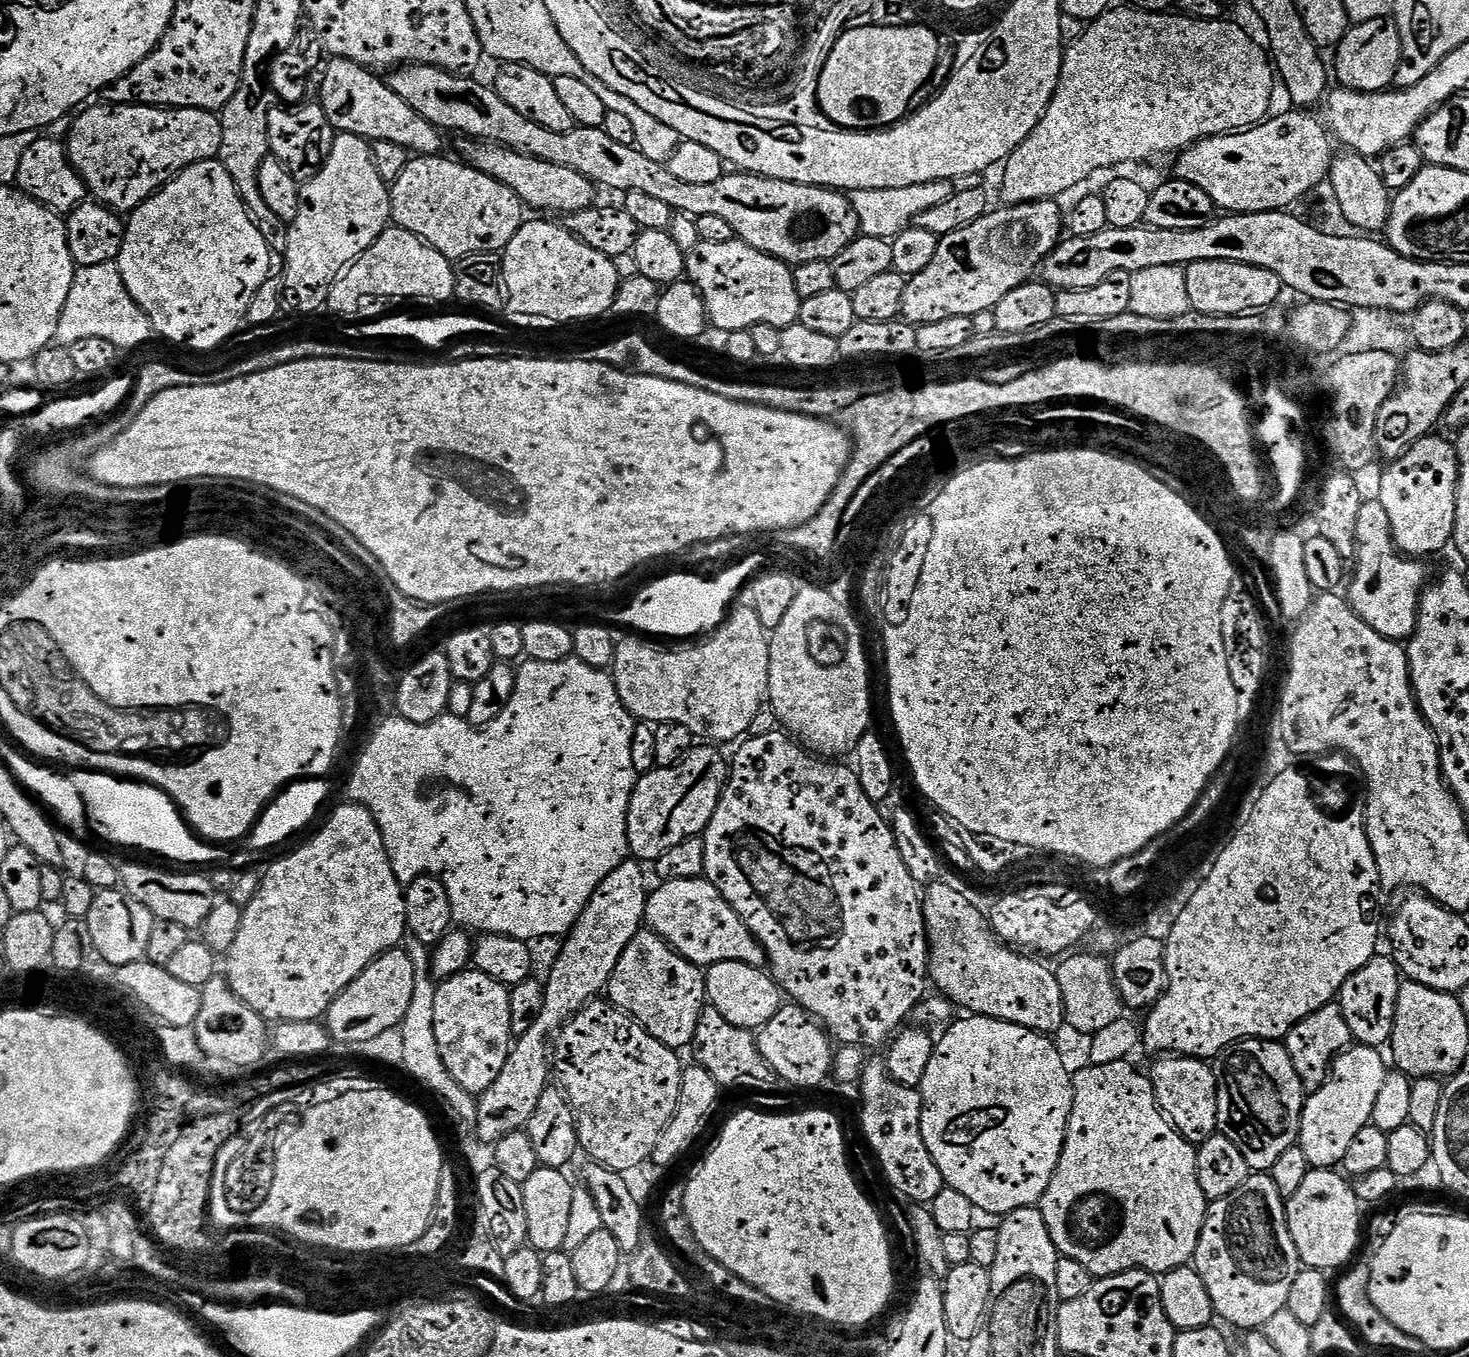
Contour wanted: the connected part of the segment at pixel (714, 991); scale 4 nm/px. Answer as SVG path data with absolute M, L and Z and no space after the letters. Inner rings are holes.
M718 962L707 965L704 981L708 991L707 1003L714 1010L718 1010L718 1014L722 1014L722 1018L726 1018L730 1026L758 1030L766 1026L766 1022L770 1022L770 1018L774 1018L774 1014L778 1014L782 1006L780 985L764 968L755 968L746 962Z

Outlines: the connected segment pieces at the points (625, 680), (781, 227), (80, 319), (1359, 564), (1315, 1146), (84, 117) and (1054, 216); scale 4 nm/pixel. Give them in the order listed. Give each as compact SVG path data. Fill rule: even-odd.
M751 606L738 608L725 619L719 628L715 629L714 635L708 638L713 638L713 640L705 639L703 642L695 643L698 645L688 650L676 652L658 650L648 645L651 643L644 638L621 639L617 643L616 658L612 663L610 675L616 684L618 698L622 698L626 710L633 718L653 726L658 724L686 726L686 730L690 730L693 737L700 739L701 736L704 739L701 741L704 742L736 739L739 741L751 729L754 714L758 714L758 710L765 707L768 695L770 636L764 631L762 622L758 622L755 608Z
M429 64L400 66L389 76L392 77L387 77L386 83L390 90L394 90L394 94L410 106L410 110L422 114L426 122L445 133L461 132L459 135L464 138L501 144L518 154L526 154L554 166L566 166L601 189L613 188L617 194L650 194L666 202L666 206L670 206L676 214L693 218L702 215L722 218L745 244L778 258L783 264L795 266L823 260L831 262L861 235L855 210L843 191L751 174L725 174L718 182L710 182L707 186L690 186L690 182L674 178L665 165L646 158L637 147L614 142L603 128L577 126L569 132L555 132L546 130L546 126L538 126L538 122L530 122L530 118L522 118L518 110L502 102L495 87L488 85L487 88L472 80L476 78L443 72L441 68Z
M116 264L90 266L77 271L56 331L56 340L61 345L71 346L86 342L88 338L106 338L121 350L128 350L142 347L153 336L150 318L138 306L138 302L130 298L126 282L122 282L122 274Z
M1376 498L1365 499L1358 510L1356 573L1353 576L1351 573L1346 599L1366 623L1378 630L1378 634L1404 642L1416 633L1420 597L1429 583L1428 572L1422 565L1419 559L1409 558L1397 551L1392 541L1390 520L1380 501Z
M1365 1044L1349 1046L1336 1057L1326 1083L1304 1101L1298 1143L1306 1153L1309 1169L1335 1169L1343 1165L1346 1150L1350 1150L1358 1130L1372 1123L1374 1102L1382 1091L1389 1071L1390 1064L1385 1053L1378 1048L1368 1048Z
M141 104L107 107L81 111L75 117L76 125L66 147L89 193L117 213L132 213L179 172L220 155L222 126L215 112L197 108L147 108Z
M1036 200L1030 204L1000 206L997 212L995 209L989 211L987 216L978 218L978 222L962 230L954 230L954 234L941 236L930 266L926 266L922 274L914 274L908 280L900 316L913 326L921 326L942 322L951 316L972 317L991 312L998 302L1002 302L1002 298L1006 298L1006 294L1010 294L1010 290L1029 283L1039 273L1045 258L1060 245L1066 228L1066 216L1062 208L1060 212L1058 205L1056 200Z

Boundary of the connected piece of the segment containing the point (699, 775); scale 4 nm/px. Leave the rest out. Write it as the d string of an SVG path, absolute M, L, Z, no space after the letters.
M696 746L691 754L673 768L653 768L643 773L636 781L636 789L630 798L628 817L626 818L626 834L628 835L628 850L635 859L641 862L654 862L666 854L666 850L673 849L680 842L700 836L704 827L714 818L714 810L718 806L724 786L728 783L730 771L729 761L716 746Z

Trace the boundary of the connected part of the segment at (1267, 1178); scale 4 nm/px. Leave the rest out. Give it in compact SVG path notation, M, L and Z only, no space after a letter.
M1252 1174L1234 1194L1218 1198L1208 1205L1208 1216L1204 1219L1202 1234L1194 1257L1196 1272L1202 1274L1206 1288L1210 1290L1212 1307L1217 1317L1229 1320L1240 1328L1259 1329L1267 1325L1274 1314L1287 1307L1290 1290L1302 1265L1298 1246L1288 1229L1288 1209L1285 1197L1274 1186L1271 1175Z

